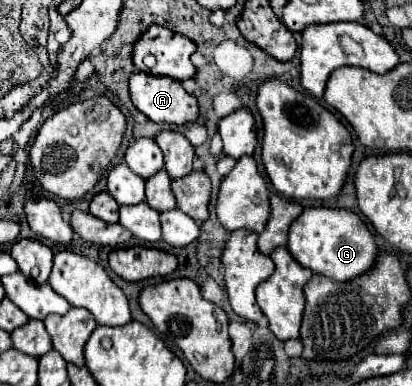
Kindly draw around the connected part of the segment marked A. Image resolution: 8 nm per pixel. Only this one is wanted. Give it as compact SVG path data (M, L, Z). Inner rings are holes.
M136 72L130 76L130 96L134 106L146 114L152 122L168 122L168 124L188 124L196 122L200 116L198 100L182 88L180 80L172 80L170 76L152 76L144 72Z

